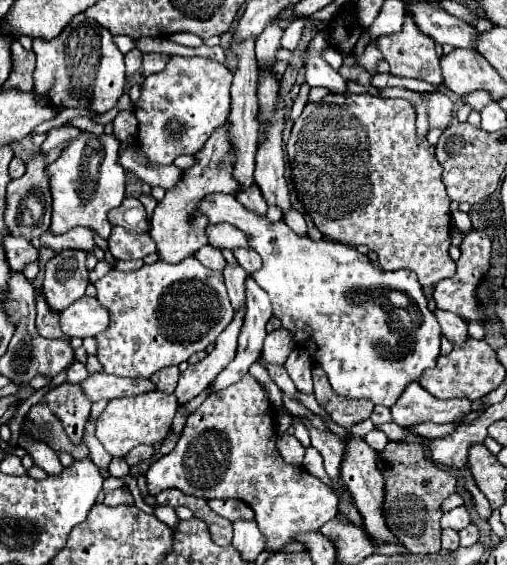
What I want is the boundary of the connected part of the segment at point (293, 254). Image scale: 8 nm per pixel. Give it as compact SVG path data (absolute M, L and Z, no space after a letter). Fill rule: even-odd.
M208 194L206 200L200 200L200 204L196 206L196 210L198 210L200 214L208 216L208 220L210 220L212 224L230 222L230 224L234 224L236 228L240 228L242 232L248 234L250 244L252 244L252 250L256 250L256 252L262 256L262 268L256 270L256 272L252 274L252 278L254 278L256 284L270 296L270 302L272 302L272 308L274 308L274 316L282 322L282 328L290 330L290 332L294 334L298 346L304 348L304 350L310 354L310 358L326 372L326 376L328 376L328 380L330 380L330 386L332 386L332 390L334 390L336 394L340 394L340 396L344 396L344 398L348 398L348 400L366 398L366 400L372 400L374 404L382 404L382 406L388 406L388 408L390 408L392 404L396 404L396 400L402 396L402 392L404 392L404 388L406 388L408 384L418 382L426 368L434 368L434 366L436 366L436 356L438 356L438 352L440 352L440 336L442 336L442 330L440 330L440 324L438 324L436 316L428 310L428 300L426 300L426 296L424 296L424 292L422 292L422 286L420 286L420 282L418 282L418 278L416 278L414 272L408 272L408 270L386 272L386 270L382 270L378 264L370 262L368 256L362 256L360 252L356 252L356 248L352 248L352 246L338 244L338 242L330 242L330 240L318 240L318 242L314 242L314 240L310 240L308 236L298 236L298 234L294 234L292 228L288 228L282 220L276 222L276 224L268 224L268 220L266 220L264 216L258 216L258 214L248 212L246 208L242 208L242 204L240 204L232 194ZM356 294L362 294L364 300L362 300L362 302L356 302L356 300L354 300Z

